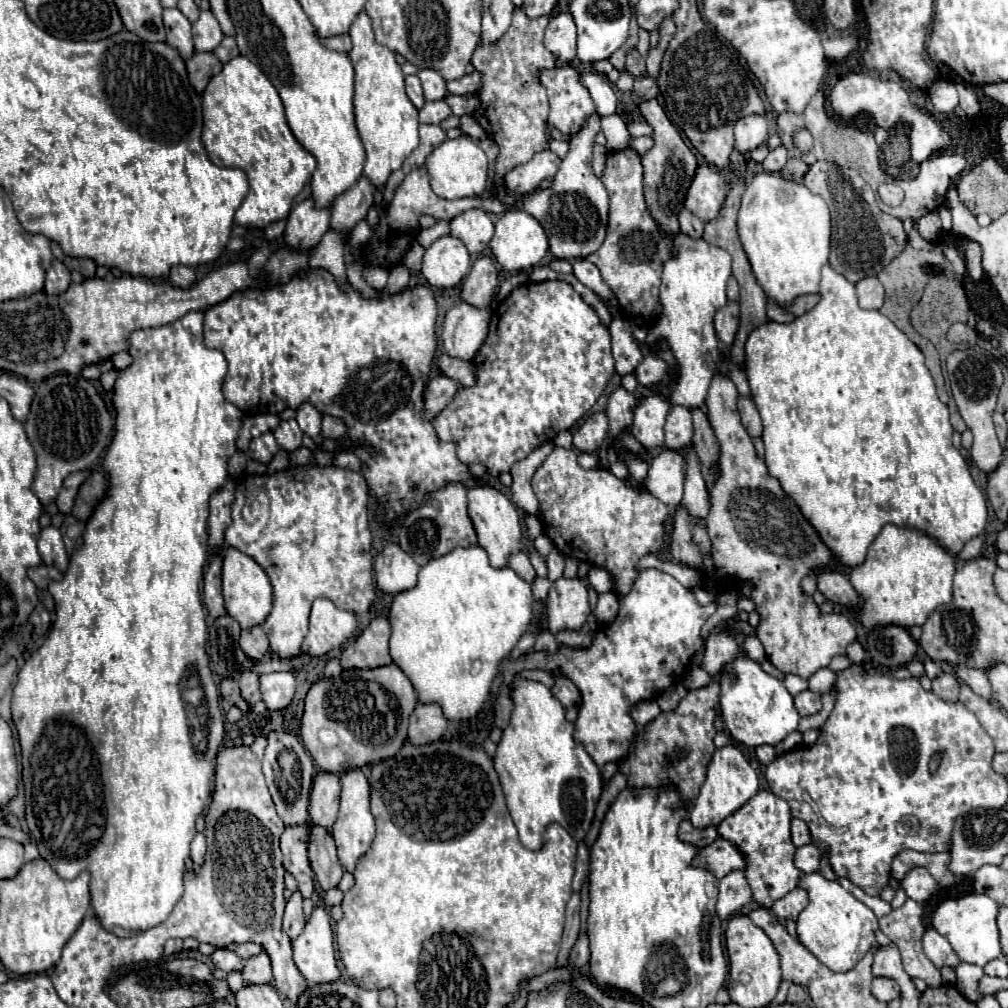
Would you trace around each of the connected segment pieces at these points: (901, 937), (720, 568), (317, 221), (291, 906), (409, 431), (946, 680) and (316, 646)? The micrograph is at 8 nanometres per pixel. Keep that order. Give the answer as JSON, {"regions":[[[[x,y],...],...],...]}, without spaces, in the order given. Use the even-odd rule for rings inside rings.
{"regions":[[[[907,899],[903,907],[893,909],[889,915],[883,915],[879,919],[879,927],[897,945],[905,971],[911,977],[923,979],[929,987],[939,987],[941,973],[933,967],[933,963],[925,957],[921,949],[921,937],[925,931],[921,915],[921,905],[913,899]]],[[[725,375],[713,377],[705,405],[707,405],[709,423],[719,441],[719,463],[717,463],[717,467],[713,467],[713,471],[717,471],[717,479],[713,479],[713,483],[709,487],[709,515],[705,519],[701,519],[705,523],[709,539],[711,539],[711,551],[703,553],[697,547],[697,543],[693,543],[693,529],[699,525],[699,519],[691,517],[689,511],[681,505],[673,515],[669,553],[677,563],[683,563],[691,569],[699,569],[703,573],[703,577],[707,579],[707,583],[727,581],[727,575],[729,575],[729,581],[751,583],[753,589],[751,589],[749,599],[755,603],[755,611],[761,617],[761,621],[757,625],[757,637],[765,647],[767,659],[787,675],[791,673],[791,675],[809,679],[813,673],[827,667],[833,657],[847,653],[847,647],[851,643],[855,643],[855,637],[857,637],[855,627],[841,613],[821,613],[819,605],[813,601],[813,597],[803,593],[801,581],[807,575],[829,567],[835,561],[835,555],[823,543],[823,539],[811,527],[811,523],[803,517],[797,503],[781,489],[779,481],[767,473],[765,461],[757,457],[753,441],[739,419],[737,397],[739,397],[739,393],[729,377],[725,377]]],[[[313,199],[295,205],[285,227],[285,241],[293,249],[311,251],[329,231],[331,207],[315,207]]],[[[293,891],[293,895],[287,901],[285,915],[283,915],[283,929],[287,931],[287,935],[291,939],[297,939],[299,933],[303,931],[303,927],[305,927],[305,917],[303,917],[303,911],[301,911],[301,903],[303,903],[301,891]]],[[[313,269],[307,279],[295,277],[287,285],[233,295],[233,299],[211,307],[203,325],[205,345],[221,349],[229,363],[223,385],[229,403],[245,415],[257,415],[257,409],[259,413],[281,413],[287,407],[297,409],[301,403],[311,403],[321,415],[341,417],[349,425],[351,439],[363,437],[379,451],[371,457],[367,449],[353,449],[363,461],[361,475],[379,499],[377,517],[383,521],[421,505],[423,489],[435,491],[451,481],[461,481],[469,489],[469,515],[477,531],[477,543],[487,551],[491,567],[507,567],[509,557],[523,551],[523,525],[517,507],[499,489],[477,485],[469,467],[457,459],[455,445],[441,441],[433,425],[421,417],[423,389],[437,349],[435,321],[437,303],[429,287],[413,287],[385,299],[361,299],[351,285],[347,293],[339,291],[329,271]]],[[[941,673],[931,681],[931,689],[937,697],[945,701],[957,701],[959,699],[959,679],[953,673]]],[[[319,597],[311,607],[309,633],[301,645],[303,653],[321,657],[349,641],[355,633],[357,621],[351,611],[337,609],[329,599]]]]}

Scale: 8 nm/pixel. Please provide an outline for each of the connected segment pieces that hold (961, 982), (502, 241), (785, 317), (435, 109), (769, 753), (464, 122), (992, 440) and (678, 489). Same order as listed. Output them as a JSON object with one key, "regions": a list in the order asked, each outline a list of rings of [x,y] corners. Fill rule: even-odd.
{"regions":[[[[961,963],[959,967],[955,967],[955,973],[957,973],[957,989],[961,991],[961,995],[965,995],[969,1001],[977,1001],[981,997],[981,993],[977,991],[977,981],[983,975],[983,969],[977,965]]],[[[511,209],[505,211],[497,225],[495,225],[495,235],[491,239],[491,253],[497,259],[497,263],[501,263],[503,269],[507,271],[527,271],[531,267],[535,267],[537,263],[543,261],[543,257],[549,251],[549,239],[543,231],[543,227],[537,223],[537,219],[533,219],[529,213],[519,211],[519,209]]],[[[767,301],[767,316],[770,320],[777,321],[778,323],[790,323],[795,319],[793,315],[782,310],[770,301]]],[[[429,101],[425,107],[419,111],[419,121],[421,123],[441,123],[451,115],[451,109],[445,101]]],[[[761,745],[761,747],[757,749],[757,759],[759,759],[763,765],[769,765],[775,757],[777,757],[777,751],[775,751],[771,745]]],[[[463,115],[459,125],[461,125],[461,131],[463,131],[465,135],[469,135],[471,139],[475,139],[475,141],[487,137],[487,133],[479,127],[479,123],[477,123],[477,121],[471,121],[471,115]]],[[[957,349],[947,355],[947,375],[949,375],[949,385],[953,399],[957,403],[959,415],[967,423],[967,427],[973,433],[973,447],[971,447],[971,459],[981,471],[993,471],[1001,459],[1003,459],[1003,449],[1001,443],[995,435],[995,427],[991,421],[991,415],[995,411],[997,395],[1003,385],[1003,373],[1001,367],[997,365],[995,359],[985,357],[981,351],[975,349]],[[975,363],[977,363],[977,381],[975,381]]],[[[663,449],[649,467],[649,473],[643,481],[643,487],[663,501],[667,507],[675,509],[683,499],[683,481],[685,481],[685,461],[677,451]]]]}

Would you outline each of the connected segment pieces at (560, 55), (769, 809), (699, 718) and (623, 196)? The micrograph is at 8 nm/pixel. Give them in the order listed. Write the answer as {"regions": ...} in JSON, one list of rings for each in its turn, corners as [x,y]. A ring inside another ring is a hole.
{"regions":[[[[569,13],[549,17],[545,31],[545,47],[561,61],[571,63],[577,55],[577,27]]],[[[759,791],[753,799],[749,799],[741,809],[731,813],[717,827],[719,835],[723,839],[733,841],[747,857],[749,863],[745,867],[745,875],[751,885],[753,899],[763,907],[771,907],[777,899],[781,899],[785,893],[795,889],[803,875],[793,865],[793,855],[797,847],[791,843],[789,823],[791,823],[789,805],[771,791]]],[[[721,673],[713,675],[707,687],[689,691],[675,711],[661,713],[655,721],[643,727],[643,731],[637,735],[637,747],[619,765],[619,771],[629,775],[629,785],[661,787],[669,785],[671,781],[681,791],[683,799],[687,801],[687,807],[691,807],[693,799],[699,795],[701,783],[705,781],[705,771],[715,751],[715,719],[721,715],[721,683],[717,683],[717,679],[721,679]]],[[[631,149],[607,155],[607,167],[603,171],[601,181],[609,191],[607,237],[603,245],[585,259],[597,265],[601,277],[617,295],[623,317],[627,319],[641,317],[645,321],[651,321],[661,313],[657,291],[663,263],[671,257],[671,241],[659,233],[653,217],[647,211],[641,183],[643,181],[641,157]]]]}

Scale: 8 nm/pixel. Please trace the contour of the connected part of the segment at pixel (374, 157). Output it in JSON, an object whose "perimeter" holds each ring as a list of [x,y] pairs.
{"perimeter":[[[361,11],[351,23],[349,35],[353,41],[349,59],[355,67],[355,123],[367,153],[363,173],[373,185],[385,185],[391,171],[399,169],[419,145],[417,109],[405,93],[403,71],[395,61],[395,53],[373,39],[371,19],[365,11]]]}

